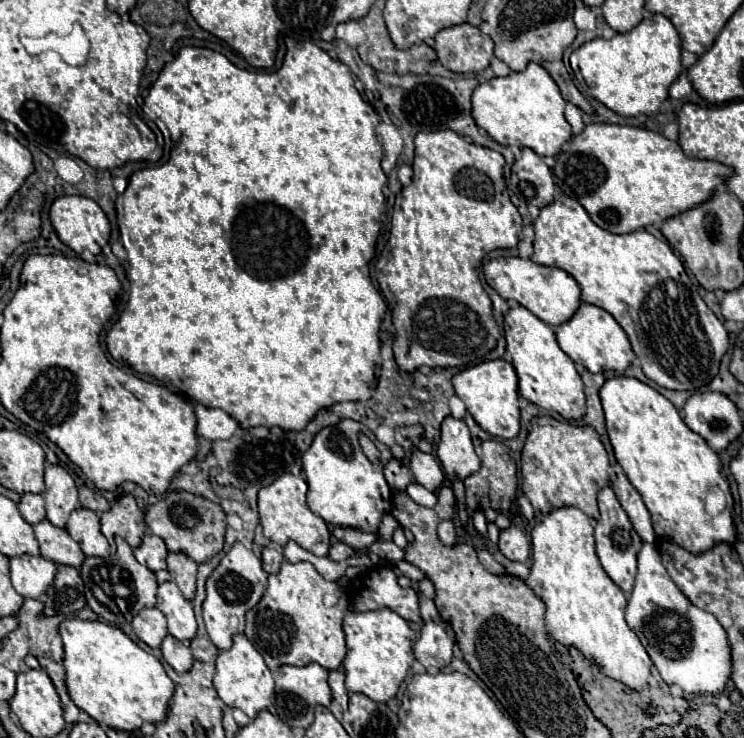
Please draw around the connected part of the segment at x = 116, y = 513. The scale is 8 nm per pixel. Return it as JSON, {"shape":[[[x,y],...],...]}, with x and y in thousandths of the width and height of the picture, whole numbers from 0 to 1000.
{"shape":[[[165,668],[152,687],[134,699],[136,721],[147,733],[151,751],[156,747],[155,728],[161,726],[181,744],[195,725],[192,695],[179,671]]]}

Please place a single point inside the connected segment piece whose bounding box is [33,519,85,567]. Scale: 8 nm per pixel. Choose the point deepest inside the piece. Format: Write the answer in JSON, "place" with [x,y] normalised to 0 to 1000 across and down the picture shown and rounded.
{"place":[75,738]}

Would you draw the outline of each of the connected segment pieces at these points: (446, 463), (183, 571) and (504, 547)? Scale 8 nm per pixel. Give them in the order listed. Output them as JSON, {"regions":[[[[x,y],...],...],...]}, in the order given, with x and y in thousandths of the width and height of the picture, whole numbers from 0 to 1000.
{"regions":[[[[606,562],[595,568],[587,619],[606,652],[612,649],[622,652],[647,633],[647,625],[636,608],[630,579],[625,576],[622,568],[612,568]]],[[[227,749],[224,755],[224,774],[233,782],[233,787],[241,793],[249,812],[262,809],[262,785],[265,785],[265,763],[257,755],[249,755],[249,749]]],[[[687,711],[684,717],[676,717],[671,725],[671,747],[676,749],[676,755],[681,755],[684,760],[698,760],[698,763],[708,763],[714,755],[714,738],[708,725]]]]}

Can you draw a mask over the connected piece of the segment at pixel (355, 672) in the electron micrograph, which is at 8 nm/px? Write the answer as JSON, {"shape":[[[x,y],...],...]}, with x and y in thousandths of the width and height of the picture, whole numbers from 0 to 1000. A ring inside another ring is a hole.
{"shape":[[[507,825],[493,831],[466,831],[461,839],[461,855],[466,863],[466,888],[461,896],[464,928],[469,936],[491,939],[507,953],[528,947],[550,912],[555,890],[558,858],[539,833],[526,825]]]}

